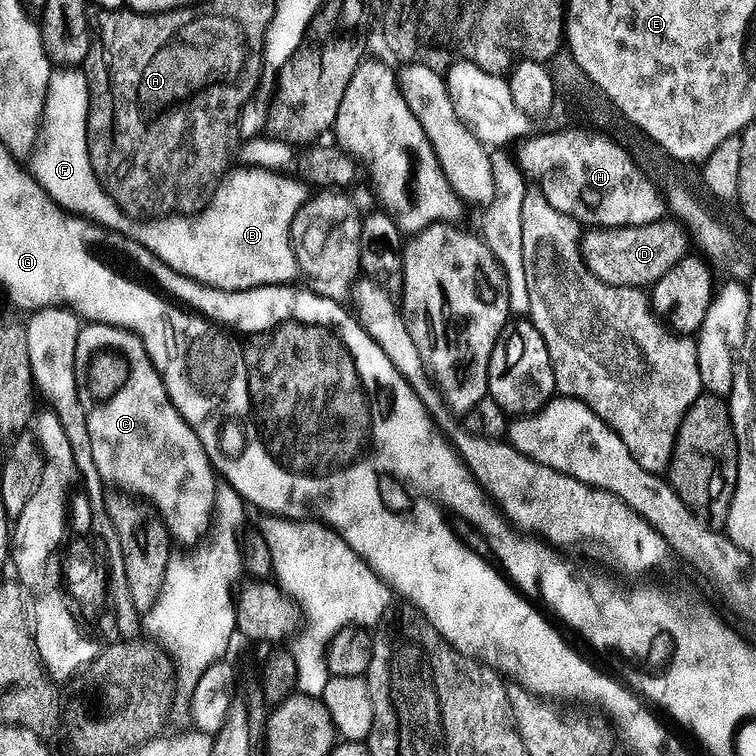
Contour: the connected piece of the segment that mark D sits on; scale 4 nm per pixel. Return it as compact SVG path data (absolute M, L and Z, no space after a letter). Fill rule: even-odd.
M665 218L644 227L613 228L608 234L608 244L608 268L601 271L601 280L614 286L648 288L656 285L687 256L690 239L684 226Z

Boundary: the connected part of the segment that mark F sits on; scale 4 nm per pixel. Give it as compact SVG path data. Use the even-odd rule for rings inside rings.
M56 70L49 80L48 97L45 98L45 108L42 121L42 131L39 143L30 157L30 171L38 183L45 188L46 194L56 201L65 212L73 213L91 220L97 224L99 220L108 220L108 216L116 216L119 205L109 196L92 165L90 150L88 149L88 115L91 108L91 92L87 78L80 70Z

